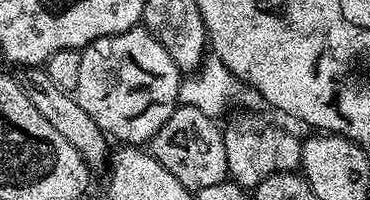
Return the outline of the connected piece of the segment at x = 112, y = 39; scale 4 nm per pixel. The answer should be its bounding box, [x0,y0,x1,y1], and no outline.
[73,28,181,143]

